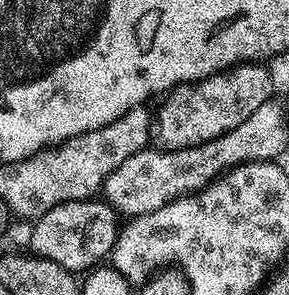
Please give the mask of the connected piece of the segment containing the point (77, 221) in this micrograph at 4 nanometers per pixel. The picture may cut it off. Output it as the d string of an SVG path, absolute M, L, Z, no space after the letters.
M94 197L55 205L55 209L43 213L43 217L36 220L32 227L28 247L32 254L55 261L68 271L88 273L112 256L119 230L119 216L108 203Z

